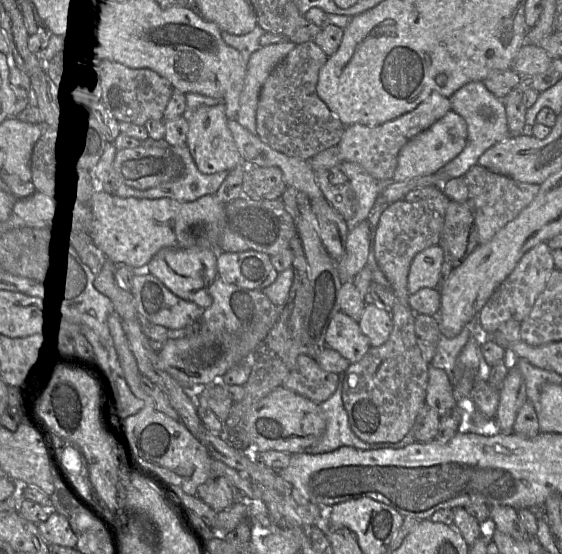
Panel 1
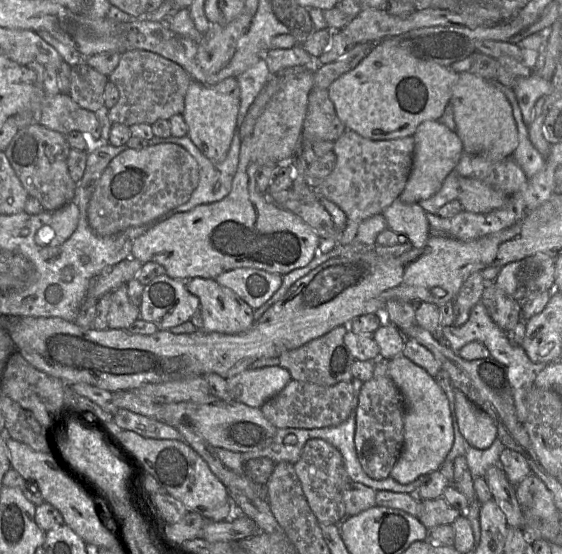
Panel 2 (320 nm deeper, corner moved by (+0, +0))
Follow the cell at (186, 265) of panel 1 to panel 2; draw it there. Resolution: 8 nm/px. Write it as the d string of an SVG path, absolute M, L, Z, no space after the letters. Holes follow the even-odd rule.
M193 278L186 281L186 287L200 301L204 332L234 335L248 331L253 325L254 310L214 279Z

